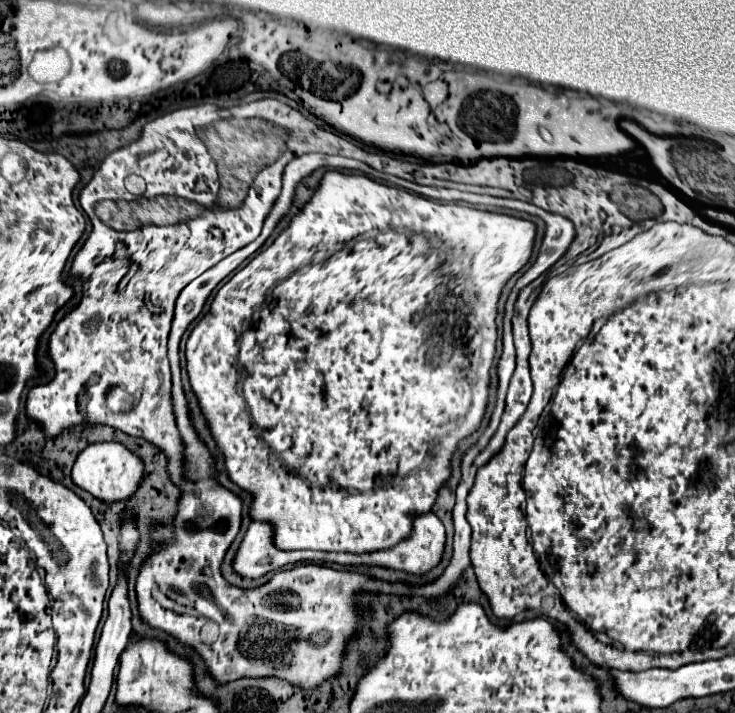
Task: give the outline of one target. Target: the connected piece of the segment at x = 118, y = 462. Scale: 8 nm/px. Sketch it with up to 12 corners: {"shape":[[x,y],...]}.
{"shape":[[119,442],[77,456],[73,484],[105,504],[131,500],[145,468]]}

